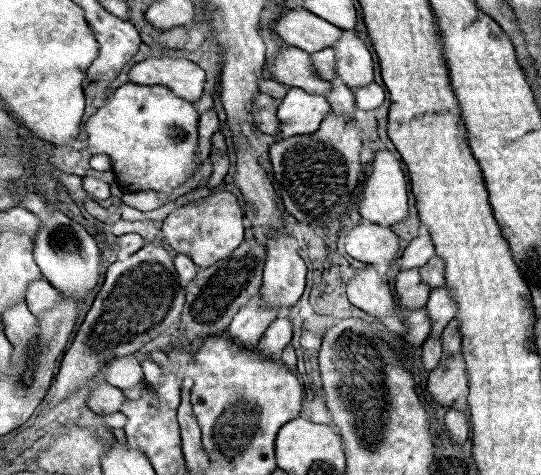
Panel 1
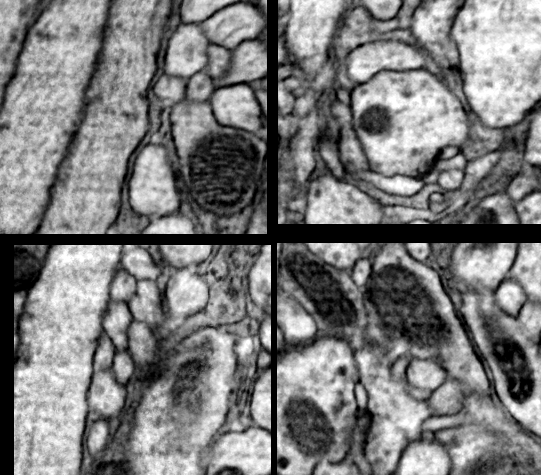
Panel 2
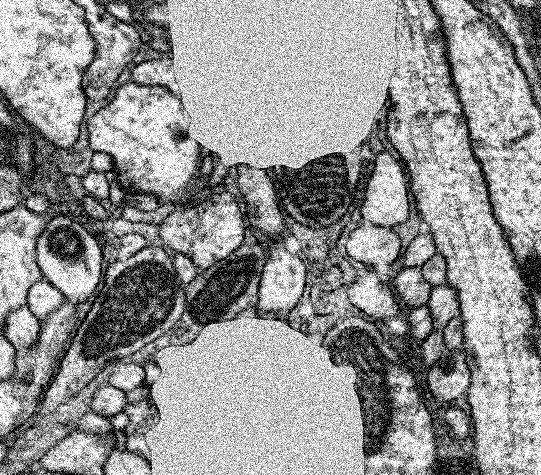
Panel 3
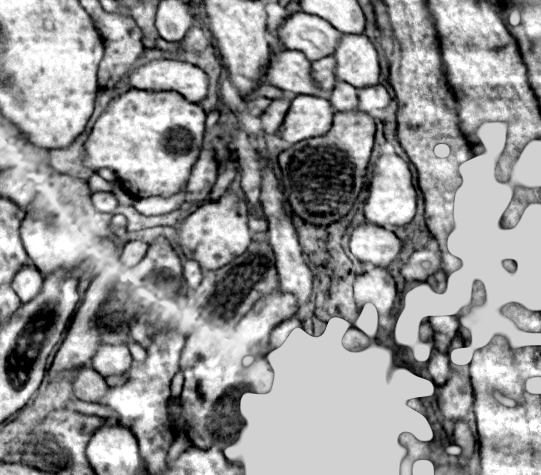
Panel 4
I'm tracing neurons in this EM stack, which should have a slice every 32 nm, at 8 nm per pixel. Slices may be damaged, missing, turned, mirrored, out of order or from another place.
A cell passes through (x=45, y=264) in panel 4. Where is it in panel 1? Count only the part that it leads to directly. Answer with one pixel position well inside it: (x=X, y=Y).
(x=67, y=257)

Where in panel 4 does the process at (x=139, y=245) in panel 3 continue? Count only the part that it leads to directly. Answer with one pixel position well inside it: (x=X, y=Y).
(x=133, y=251)

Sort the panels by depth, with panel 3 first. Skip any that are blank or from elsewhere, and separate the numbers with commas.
3, 1, 2, 4

